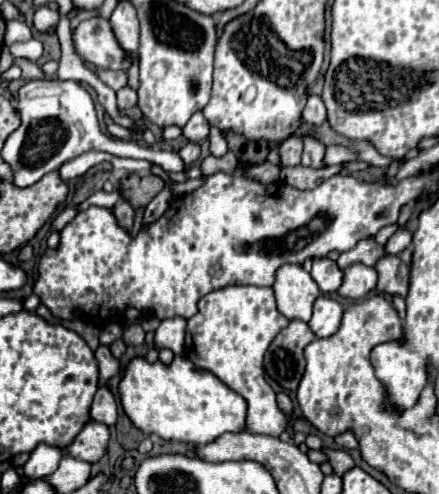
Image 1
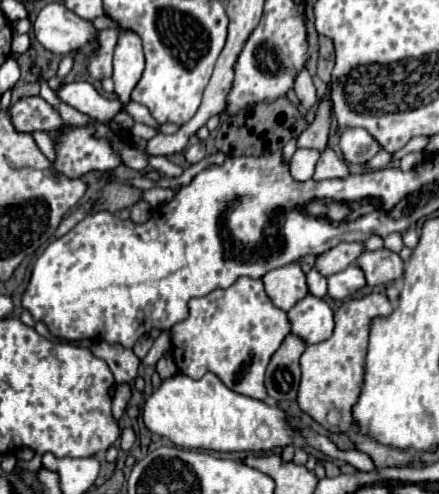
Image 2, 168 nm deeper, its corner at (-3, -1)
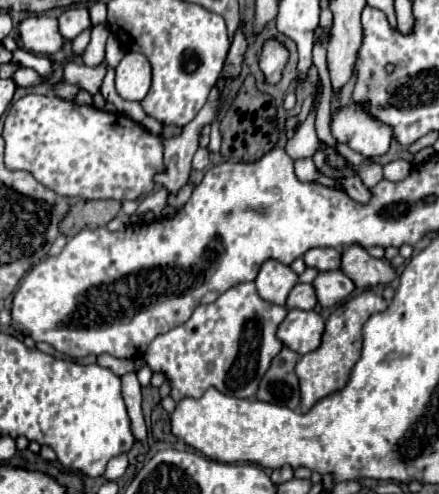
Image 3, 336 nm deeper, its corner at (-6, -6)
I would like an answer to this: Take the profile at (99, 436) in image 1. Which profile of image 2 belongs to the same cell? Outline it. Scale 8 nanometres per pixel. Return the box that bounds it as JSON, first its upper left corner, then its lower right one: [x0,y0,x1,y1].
[113,383,131,420]

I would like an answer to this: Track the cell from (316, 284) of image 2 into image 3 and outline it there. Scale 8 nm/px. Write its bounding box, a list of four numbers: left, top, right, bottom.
[286,284,316,310]

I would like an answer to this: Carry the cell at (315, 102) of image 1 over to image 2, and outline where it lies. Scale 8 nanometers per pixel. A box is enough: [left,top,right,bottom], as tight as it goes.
[293,69,319,109]

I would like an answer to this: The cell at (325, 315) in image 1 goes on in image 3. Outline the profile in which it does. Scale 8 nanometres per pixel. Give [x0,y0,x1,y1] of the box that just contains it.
[278,310,324,354]

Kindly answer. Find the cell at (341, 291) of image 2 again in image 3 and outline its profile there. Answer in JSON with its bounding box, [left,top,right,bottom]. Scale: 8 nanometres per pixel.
[312,270,356,308]

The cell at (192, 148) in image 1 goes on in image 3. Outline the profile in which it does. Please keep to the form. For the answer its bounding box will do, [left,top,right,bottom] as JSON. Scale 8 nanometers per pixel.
[192,148,210,170]

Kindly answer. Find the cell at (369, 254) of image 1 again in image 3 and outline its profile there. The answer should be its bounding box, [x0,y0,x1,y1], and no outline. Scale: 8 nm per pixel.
[304,248,340,272]

